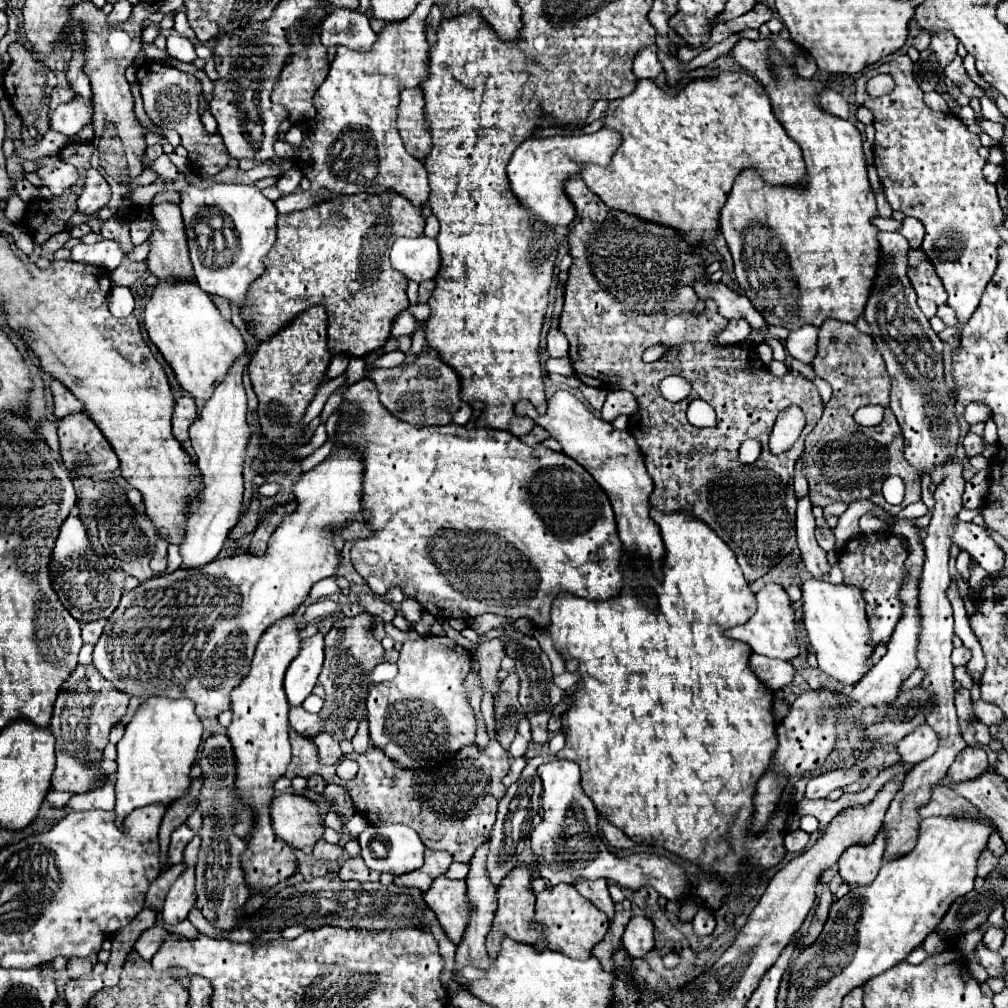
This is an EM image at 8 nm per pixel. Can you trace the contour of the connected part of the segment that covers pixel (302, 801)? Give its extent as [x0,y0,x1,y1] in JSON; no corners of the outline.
[269,793,323,855]

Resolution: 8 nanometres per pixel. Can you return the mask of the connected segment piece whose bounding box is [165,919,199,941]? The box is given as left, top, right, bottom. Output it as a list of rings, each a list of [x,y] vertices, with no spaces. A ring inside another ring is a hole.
[[[187,919],[187,921],[183,921],[183,923],[179,923],[179,925],[175,925],[175,927],[165,927],[167,931],[171,931],[171,933],[179,933],[181,937],[187,937],[187,939],[197,939],[197,935],[199,935],[199,929]]]

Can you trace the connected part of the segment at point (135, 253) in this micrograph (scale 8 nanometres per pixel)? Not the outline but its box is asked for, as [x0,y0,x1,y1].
[127,243,149,261]

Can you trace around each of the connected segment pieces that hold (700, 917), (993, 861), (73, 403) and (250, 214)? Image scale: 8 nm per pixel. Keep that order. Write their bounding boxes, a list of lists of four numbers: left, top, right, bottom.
[[691,907,716,937],[977,849,997,877],[51,379,85,419],[181,183,277,311]]

